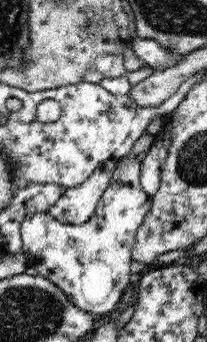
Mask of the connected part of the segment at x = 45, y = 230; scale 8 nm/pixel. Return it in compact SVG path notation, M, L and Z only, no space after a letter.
M126 156L116 160L111 183L102 194L92 217L84 223L64 223L52 217L49 212L42 212L29 215L21 225L21 253L28 260L28 265L36 267L40 276L60 288L76 308L93 316L102 316L114 311L125 293L124 289L130 285L135 237L153 206L153 196L147 195L140 184L140 163L140 159L127 159Z

